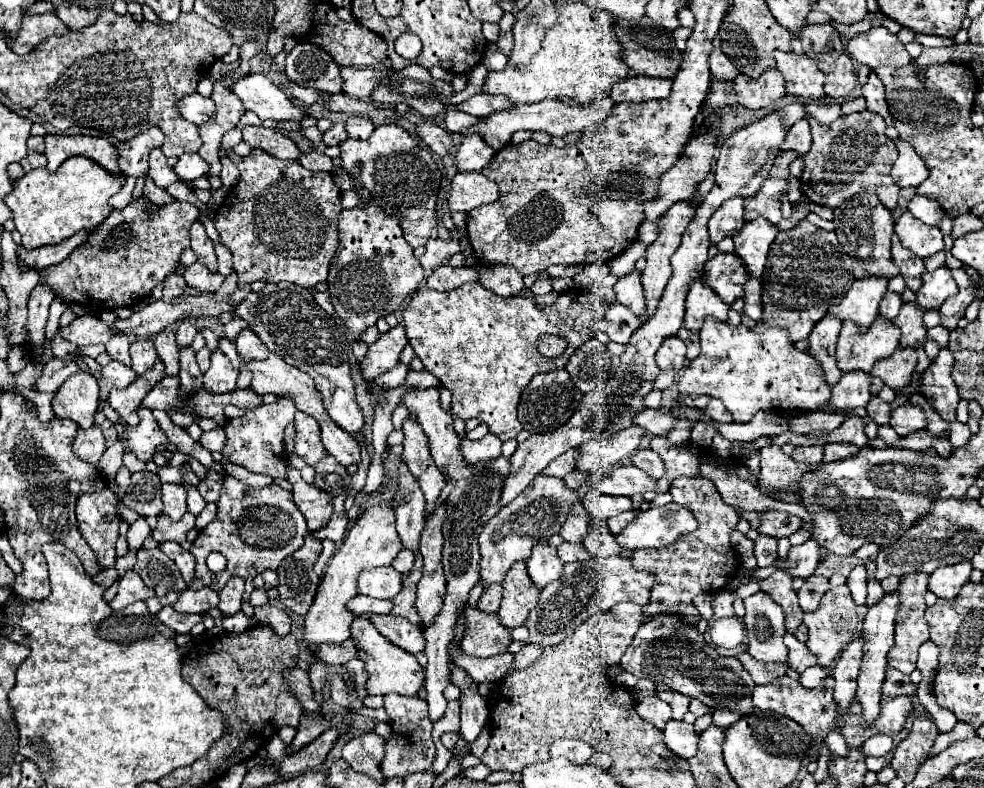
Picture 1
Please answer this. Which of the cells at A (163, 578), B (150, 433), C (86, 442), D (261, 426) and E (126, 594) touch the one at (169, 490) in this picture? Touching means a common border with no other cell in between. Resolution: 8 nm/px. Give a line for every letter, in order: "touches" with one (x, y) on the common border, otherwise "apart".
A: apart
B: apart
C: apart
D: apart
E: apart

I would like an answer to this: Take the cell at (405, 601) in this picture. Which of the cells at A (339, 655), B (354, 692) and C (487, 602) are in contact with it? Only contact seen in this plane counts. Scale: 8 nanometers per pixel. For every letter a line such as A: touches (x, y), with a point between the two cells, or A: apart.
A: apart
B: apart
C: apart

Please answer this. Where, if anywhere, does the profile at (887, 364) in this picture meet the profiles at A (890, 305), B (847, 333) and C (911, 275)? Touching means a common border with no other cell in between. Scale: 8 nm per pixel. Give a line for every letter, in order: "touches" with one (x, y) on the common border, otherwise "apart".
A: apart
B: touches (882, 358)
C: apart

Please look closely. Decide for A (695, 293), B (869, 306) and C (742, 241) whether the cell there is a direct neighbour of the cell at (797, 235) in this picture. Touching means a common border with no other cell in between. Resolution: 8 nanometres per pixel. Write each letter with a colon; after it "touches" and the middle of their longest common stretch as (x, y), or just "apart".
A: apart
B: touches (843, 296)
C: touches (767, 254)

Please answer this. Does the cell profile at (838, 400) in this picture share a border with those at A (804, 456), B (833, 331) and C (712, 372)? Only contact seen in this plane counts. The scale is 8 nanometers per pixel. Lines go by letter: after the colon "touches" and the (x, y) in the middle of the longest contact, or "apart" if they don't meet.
A: apart
B: touches (838, 380)
C: touches (831, 395)

